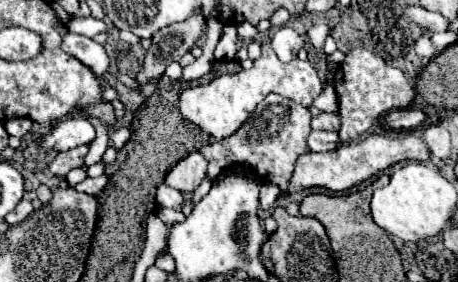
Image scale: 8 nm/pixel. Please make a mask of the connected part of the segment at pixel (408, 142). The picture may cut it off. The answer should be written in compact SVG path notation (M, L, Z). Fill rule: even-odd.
M410 132L400 134L400 136L370 134L370 136L366 136L366 138L358 140L358 142L354 140L354 142L342 144L340 148L336 148L332 152L318 152L318 154L316 152L306 152L306 154L302 154L298 158L298 162L296 162L296 168L294 168L294 174L292 174L292 180L290 180L290 190L286 194L298 192L298 190L304 190L304 188L312 188L312 186L322 186L322 188L328 188L332 192L344 192L344 190L348 190L348 188L352 188L352 186L368 180L370 176L378 174L380 170L386 170L388 166L392 166L396 162L402 162L402 160L420 160L420 162L426 162L428 158L430 158L430 152L428 152L426 144L418 136L414 136Z

